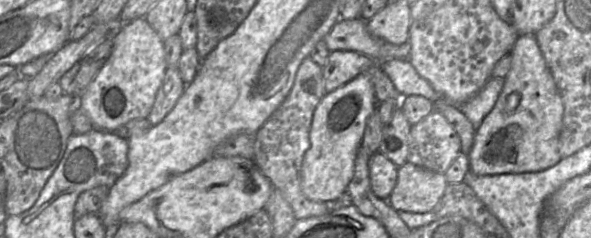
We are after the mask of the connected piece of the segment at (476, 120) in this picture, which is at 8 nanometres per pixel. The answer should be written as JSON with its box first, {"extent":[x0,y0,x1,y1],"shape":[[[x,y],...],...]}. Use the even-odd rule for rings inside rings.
{"extent":[459,77,504,130],"shape":[[[491,77],[475,96],[459,105],[459,109],[469,119],[475,130],[493,109],[503,85],[504,78]]]}

